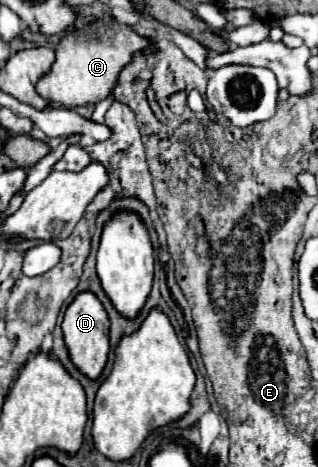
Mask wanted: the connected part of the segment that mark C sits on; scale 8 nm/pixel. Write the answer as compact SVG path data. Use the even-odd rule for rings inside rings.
M100 17L72 35L64 35L56 47L56 61L38 83L36 91L52 103L62 107L80 107L80 105L96 105L112 93L118 73L132 59L132 55L144 49L148 41L132 31L128 25L118 23L112 17Z

